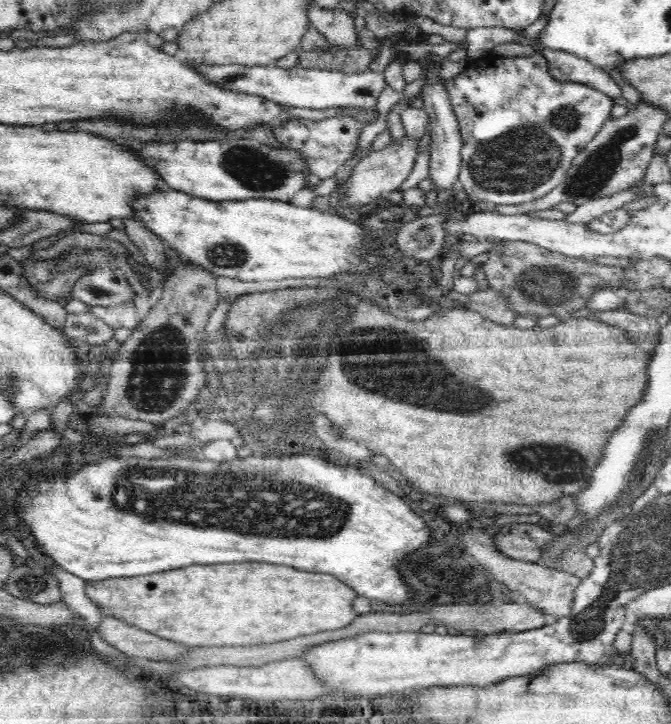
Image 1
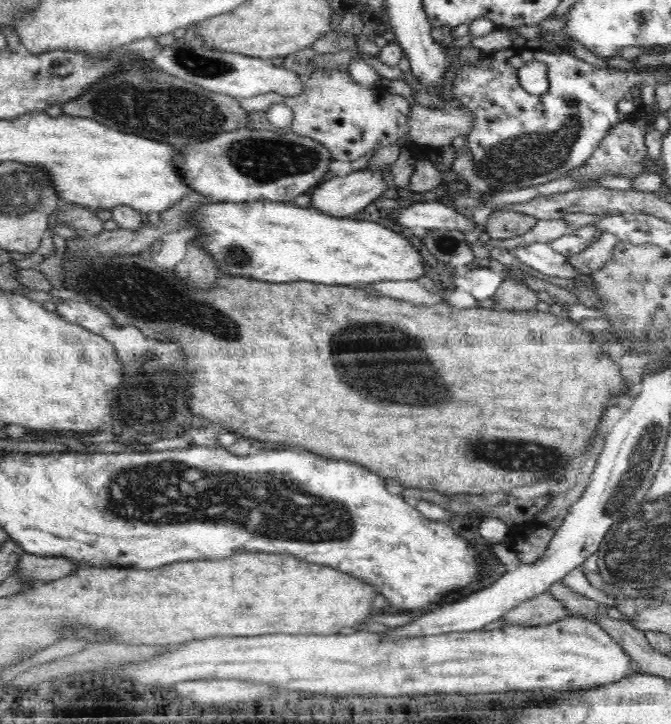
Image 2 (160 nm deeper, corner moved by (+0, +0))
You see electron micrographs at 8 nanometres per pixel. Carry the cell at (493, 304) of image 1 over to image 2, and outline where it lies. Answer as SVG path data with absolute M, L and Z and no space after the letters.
M502 281L492 299L495 300L498 310L516 312L535 310L539 301L535 291L514 281Z

